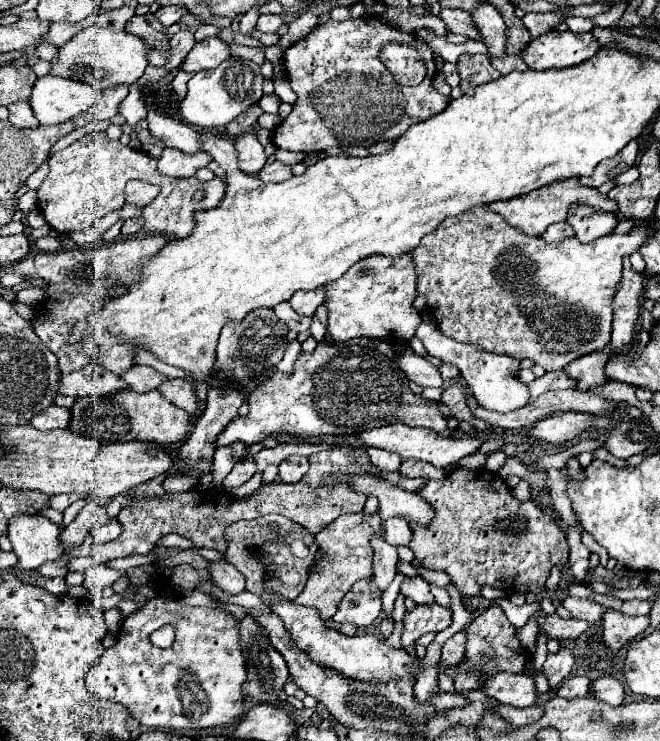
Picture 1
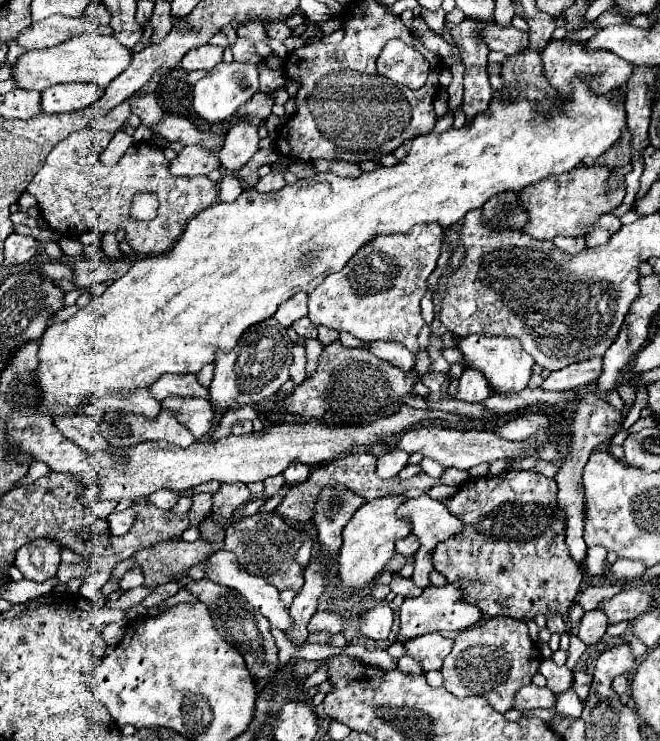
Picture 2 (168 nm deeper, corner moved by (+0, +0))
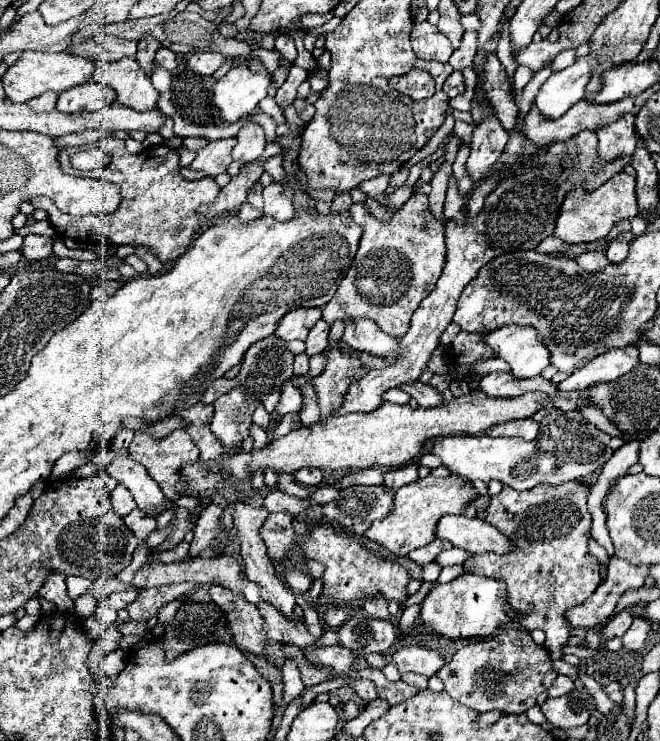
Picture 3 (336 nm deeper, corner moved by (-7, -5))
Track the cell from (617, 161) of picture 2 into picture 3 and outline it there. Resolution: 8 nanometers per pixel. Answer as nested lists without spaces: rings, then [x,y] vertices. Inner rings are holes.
[[[624,114],[618,122],[604,126],[596,130],[598,134],[598,154],[600,160],[612,162],[616,158],[632,156],[636,148],[636,128],[634,128],[634,116]]]

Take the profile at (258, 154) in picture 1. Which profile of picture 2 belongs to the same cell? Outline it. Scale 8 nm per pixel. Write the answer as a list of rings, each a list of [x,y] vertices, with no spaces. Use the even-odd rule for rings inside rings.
[[[237,121],[233,123],[233,127],[227,133],[225,145],[219,151],[219,159],[221,165],[227,171],[237,171],[241,169],[255,153],[259,145],[259,135],[257,135],[257,127],[247,123],[247,121]]]

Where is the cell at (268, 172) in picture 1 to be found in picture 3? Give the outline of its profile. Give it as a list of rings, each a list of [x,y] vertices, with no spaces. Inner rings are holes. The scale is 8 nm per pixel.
[[[272,182],[264,188],[264,214],[284,222],[294,216],[294,206],[292,202],[284,196],[284,186],[280,182]]]

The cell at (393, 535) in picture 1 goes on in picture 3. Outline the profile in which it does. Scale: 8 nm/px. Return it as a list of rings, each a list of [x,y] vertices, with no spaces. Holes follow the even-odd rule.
[[[436,538],[436,540],[432,540],[428,546],[422,546],[422,548],[412,550],[408,556],[410,556],[410,560],[414,560],[416,564],[424,566],[424,564],[434,562],[434,558],[436,558],[444,548],[450,548],[450,544],[448,544],[448,542],[442,542],[442,540]]]

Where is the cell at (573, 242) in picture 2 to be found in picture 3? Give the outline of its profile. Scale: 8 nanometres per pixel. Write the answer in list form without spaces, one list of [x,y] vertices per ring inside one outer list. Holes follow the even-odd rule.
[[[586,252],[576,258],[576,262],[586,270],[586,272],[600,272],[608,262],[604,252]]]

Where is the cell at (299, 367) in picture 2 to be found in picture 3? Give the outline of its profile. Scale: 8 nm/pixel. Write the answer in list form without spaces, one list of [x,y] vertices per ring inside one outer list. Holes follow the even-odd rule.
[[[290,380],[290,384],[284,384],[282,386],[282,398],[274,410],[274,414],[288,414],[288,412],[298,412],[302,408],[302,394],[300,394],[300,388],[294,386],[294,382]]]

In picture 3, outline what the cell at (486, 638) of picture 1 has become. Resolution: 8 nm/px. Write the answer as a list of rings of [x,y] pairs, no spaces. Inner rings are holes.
[[[504,628],[488,640],[476,640],[476,642],[462,646],[436,676],[444,682],[446,692],[450,694],[452,700],[456,700],[476,712],[500,710],[504,714],[522,714],[536,704],[538,694],[546,692],[558,674],[554,672],[554,668],[550,664],[550,656],[548,656],[546,648],[536,644],[526,630]]]

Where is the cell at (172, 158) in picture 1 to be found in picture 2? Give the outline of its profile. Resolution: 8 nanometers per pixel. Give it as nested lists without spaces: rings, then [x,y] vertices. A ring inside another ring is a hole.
[[[203,145],[183,147],[183,151],[177,155],[177,159],[171,161],[173,175],[209,175],[211,171],[215,171],[219,167],[221,167],[221,163],[219,163],[217,151],[205,149]]]

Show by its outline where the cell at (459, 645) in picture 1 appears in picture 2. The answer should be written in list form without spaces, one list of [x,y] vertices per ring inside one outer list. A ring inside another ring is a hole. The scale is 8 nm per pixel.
[[[429,633],[429,635],[413,637],[403,645],[405,645],[405,655],[417,659],[423,671],[427,673],[431,669],[441,669],[443,659],[451,653],[453,641],[443,637],[441,633]]]

